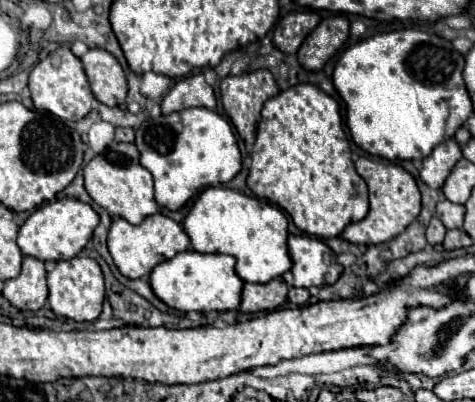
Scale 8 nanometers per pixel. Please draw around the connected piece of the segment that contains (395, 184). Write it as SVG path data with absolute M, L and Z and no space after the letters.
M359 158L355 162L355 168L357 168L359 176L369 186L371 208L363 220L353 222L343 230L343 238L351 244L357 244L357 246L371 246L371 244L389 242L391 238L401 234L419 216L421 194L419 194L417 182L401 166L385 162L385 160L377 160L377 158Z

